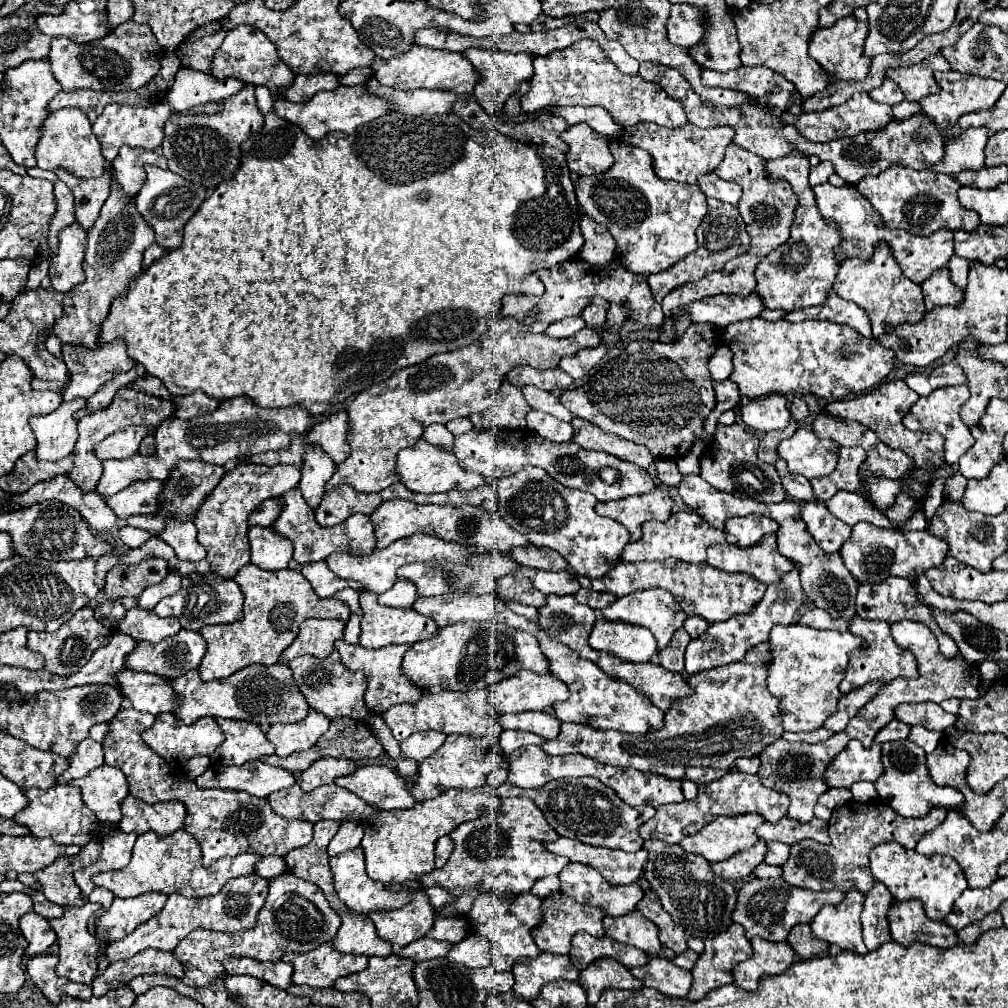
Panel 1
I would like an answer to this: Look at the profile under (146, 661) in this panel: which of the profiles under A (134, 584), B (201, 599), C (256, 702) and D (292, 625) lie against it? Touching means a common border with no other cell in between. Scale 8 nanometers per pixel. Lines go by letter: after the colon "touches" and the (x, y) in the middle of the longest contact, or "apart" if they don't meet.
A: apart
B: touches (190, 629)
C: touches (183, 674)
D: touches (205, 650)

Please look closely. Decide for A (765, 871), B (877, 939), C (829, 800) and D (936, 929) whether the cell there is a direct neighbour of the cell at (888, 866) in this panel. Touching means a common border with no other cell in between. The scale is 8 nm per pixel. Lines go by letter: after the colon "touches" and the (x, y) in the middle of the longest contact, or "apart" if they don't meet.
A: apart
B: touches (887, 889)
C: apart
D: touches (923, 908)

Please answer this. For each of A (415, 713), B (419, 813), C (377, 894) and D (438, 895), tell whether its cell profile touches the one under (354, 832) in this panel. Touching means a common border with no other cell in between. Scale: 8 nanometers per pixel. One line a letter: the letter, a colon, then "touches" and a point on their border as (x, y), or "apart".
A: apart
B: touches (362, 834)
C: touches (346, 851)
D: apart

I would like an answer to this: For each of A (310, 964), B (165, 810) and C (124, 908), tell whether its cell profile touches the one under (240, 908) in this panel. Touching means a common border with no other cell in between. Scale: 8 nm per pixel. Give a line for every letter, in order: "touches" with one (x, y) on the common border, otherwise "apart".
A: apart
B: apart
C: touches (142, 923)

